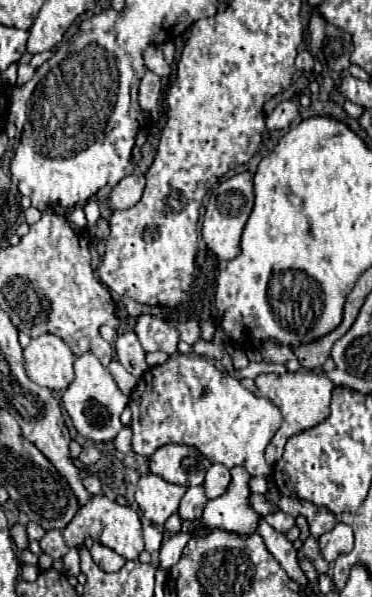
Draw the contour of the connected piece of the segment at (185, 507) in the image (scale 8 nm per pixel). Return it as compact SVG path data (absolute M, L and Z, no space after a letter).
M202 484L188 488L182 502L180 502L180 510L178 510L180 518L184 518L184 520L200 518L206 502L208 502L208 498L206 498L206 492L202 490Z

